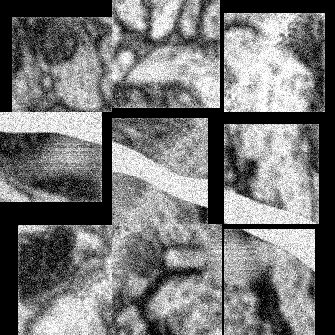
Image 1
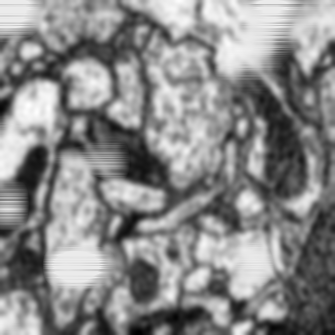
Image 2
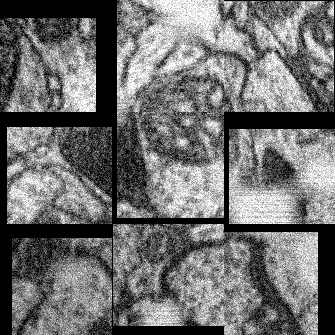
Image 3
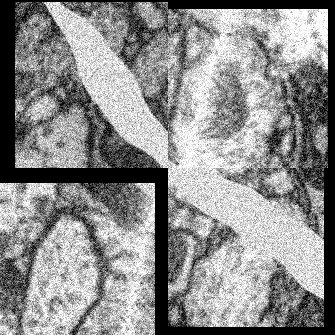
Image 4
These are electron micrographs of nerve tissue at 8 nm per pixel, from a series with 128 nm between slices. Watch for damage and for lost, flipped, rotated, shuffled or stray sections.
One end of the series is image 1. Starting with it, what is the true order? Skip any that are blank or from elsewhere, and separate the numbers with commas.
1, 3, 4, 2

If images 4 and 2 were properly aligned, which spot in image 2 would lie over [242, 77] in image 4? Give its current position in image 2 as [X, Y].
[194, 73]

